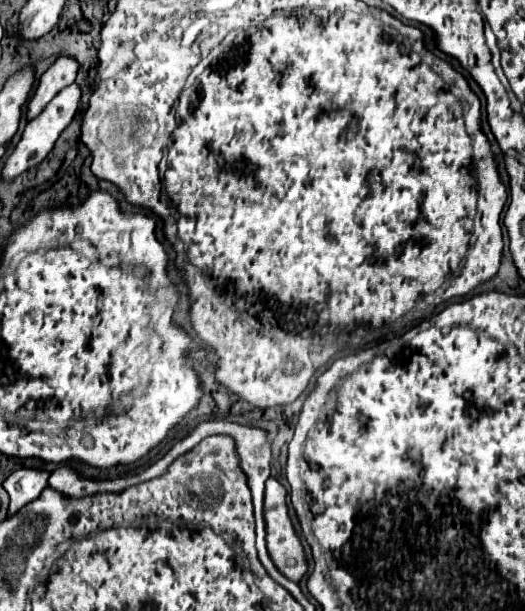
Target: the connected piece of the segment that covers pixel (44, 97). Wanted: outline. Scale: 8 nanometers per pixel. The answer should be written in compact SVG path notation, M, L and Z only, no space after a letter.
M57 57L55 63L41 75L37 89L33 91L27 103L27 121L39 115L41 109L67 85L71 85L77 77L79 63L73 57Z

